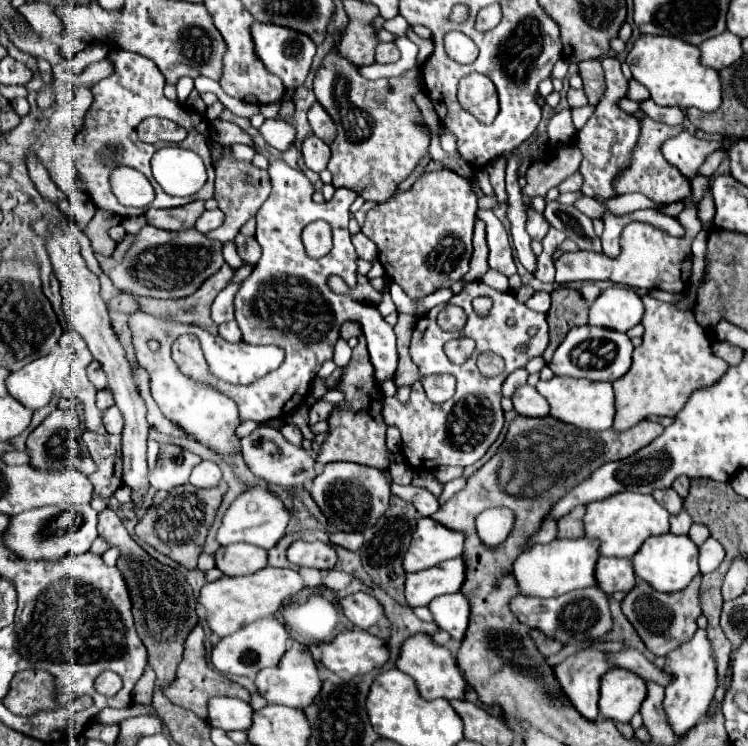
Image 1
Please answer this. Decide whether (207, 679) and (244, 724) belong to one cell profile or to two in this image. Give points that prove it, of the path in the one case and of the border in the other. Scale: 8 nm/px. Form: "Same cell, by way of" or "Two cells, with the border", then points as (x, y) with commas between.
Two cells, with the border (207, 719), (207, 701), (211, 697), (234, 697), (239, 698), (244, 702), (249, 702)

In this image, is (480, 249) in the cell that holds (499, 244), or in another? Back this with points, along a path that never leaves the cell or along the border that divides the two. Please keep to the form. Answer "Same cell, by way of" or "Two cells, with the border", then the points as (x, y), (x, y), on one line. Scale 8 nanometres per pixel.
Two cells, with the border (477, 219), (482, 220), (482, 222), (484, 222), (485, 224), (486, 240), (489, 248), (489, 268)

